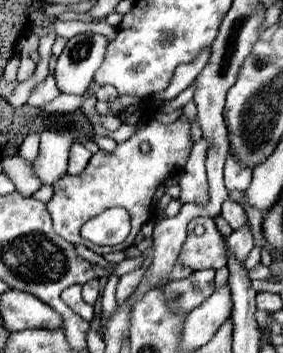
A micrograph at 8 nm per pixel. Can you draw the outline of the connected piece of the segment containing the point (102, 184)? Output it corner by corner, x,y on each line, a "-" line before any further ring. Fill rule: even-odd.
145,110
141,120
137,122
137,132
127,142
119,144
115,152
93,154
87,168
83,170
83,174
63,176
55,184
55,196
47,202
47,210
51,212
55,232
61,234
71,244
87,244
87,248
91,248
97,254
117,252
117,250
129,248
133,244
137,232
141,230
141,226
153,216
151,202
153,202
157,186
167,176
181,172
181,168
185,166
185,162
189,158
191,146
193,146
193,142
189,138
189,122
185,118
179,118
173,124
161,124
161,122
153,120
153,112
-
141,142
151,144
149,154
139,152
-
101,202
103,202
103,210
113,208
113,206
121,206
131,214
133,228
131,228
129,238
123,244
117,244
111,248
99,248
99,246
91,244
89,240
81,238
81,234
79,234
81,226
89,218
93,218
95,214
101,214

